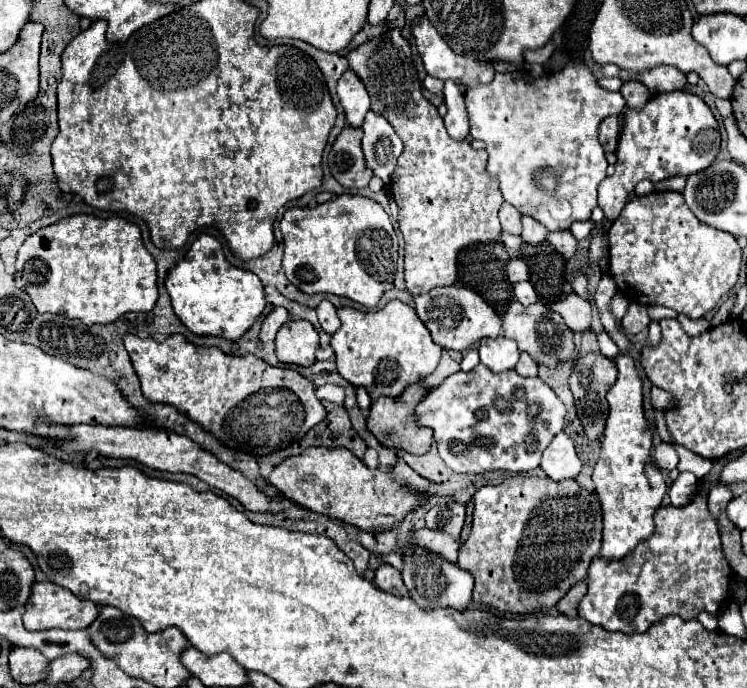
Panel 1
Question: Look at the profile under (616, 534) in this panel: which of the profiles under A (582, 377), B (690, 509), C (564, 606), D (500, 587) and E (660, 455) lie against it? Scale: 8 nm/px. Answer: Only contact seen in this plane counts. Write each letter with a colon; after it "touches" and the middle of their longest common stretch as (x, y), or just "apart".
A: touches (607, 400)
B: touches (637, 544)
C: apart
D: touches (601, 519)
E: touches (652, 460)

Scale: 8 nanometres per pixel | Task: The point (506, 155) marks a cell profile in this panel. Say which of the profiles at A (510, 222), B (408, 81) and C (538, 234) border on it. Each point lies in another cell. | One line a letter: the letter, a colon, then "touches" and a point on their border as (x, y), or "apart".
A: touches (514, 207)
B: touches (492, 177)
C: touches (537, 221)

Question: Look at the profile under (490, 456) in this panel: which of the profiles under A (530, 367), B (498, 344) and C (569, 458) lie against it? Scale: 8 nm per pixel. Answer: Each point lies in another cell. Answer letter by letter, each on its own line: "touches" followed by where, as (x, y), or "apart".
A: touches (522, 375)
B: touches (494, 371)
C: touches (547, 446)

